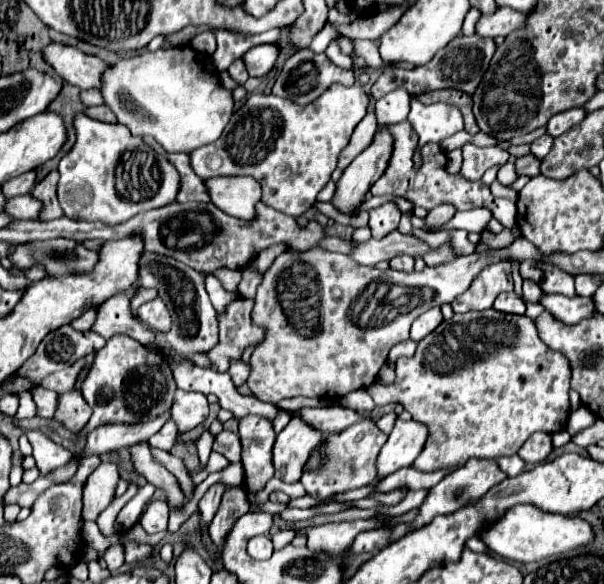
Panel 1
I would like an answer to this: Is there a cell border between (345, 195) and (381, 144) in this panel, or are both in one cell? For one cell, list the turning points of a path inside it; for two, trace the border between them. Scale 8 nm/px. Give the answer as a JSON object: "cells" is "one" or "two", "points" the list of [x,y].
{"cells":"one","points":[[365,169]]}

